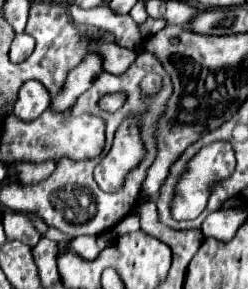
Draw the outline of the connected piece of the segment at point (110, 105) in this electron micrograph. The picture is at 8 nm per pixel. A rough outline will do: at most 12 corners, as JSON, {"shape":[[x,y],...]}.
{"shape":[[109,94],[99,104],[115,112],[125,102],[125,94]]}

